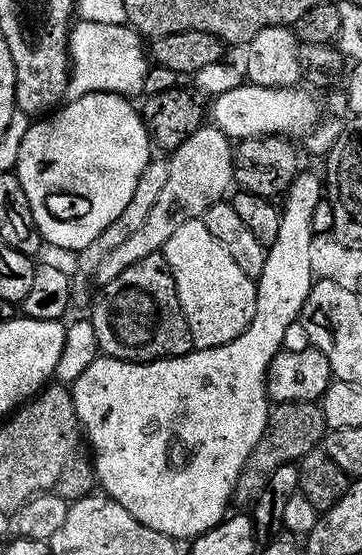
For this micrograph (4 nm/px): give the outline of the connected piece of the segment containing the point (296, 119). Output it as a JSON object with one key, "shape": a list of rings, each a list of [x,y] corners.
{"shape":[[[243,83],[213,100],[211,122],[232,141],[276,136],[302,137],[309,134],[322,119],[320,107],[312,94],[311,90],[304,87],[276,88]]]}

